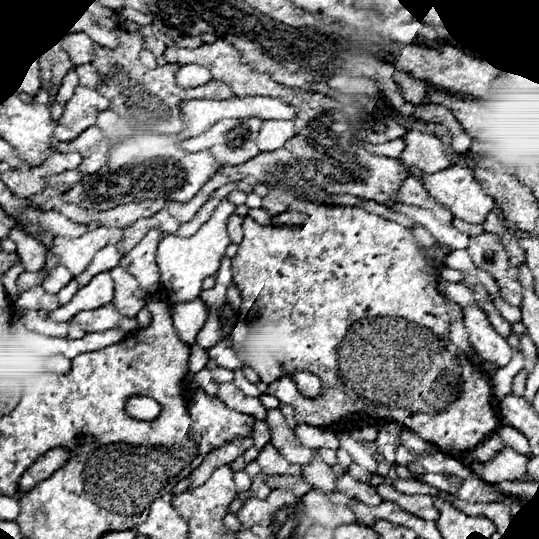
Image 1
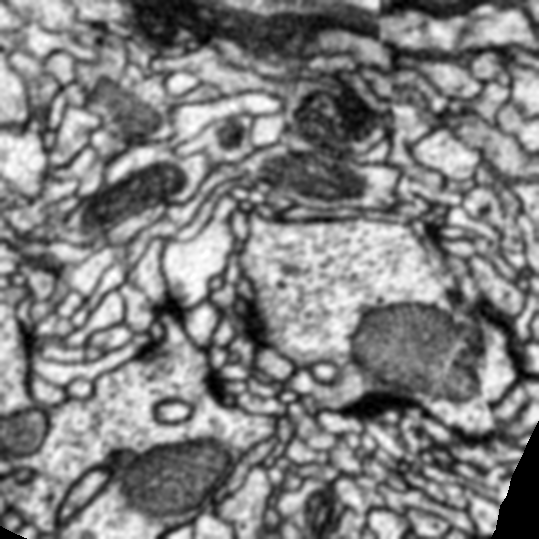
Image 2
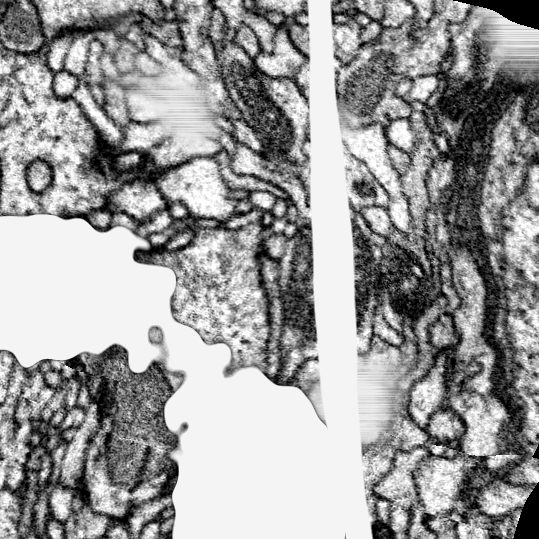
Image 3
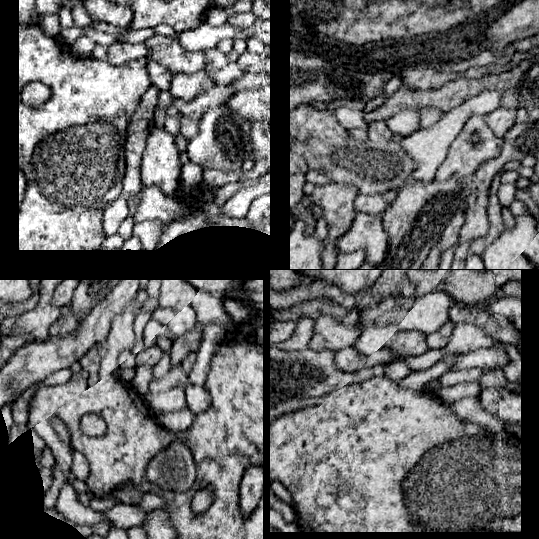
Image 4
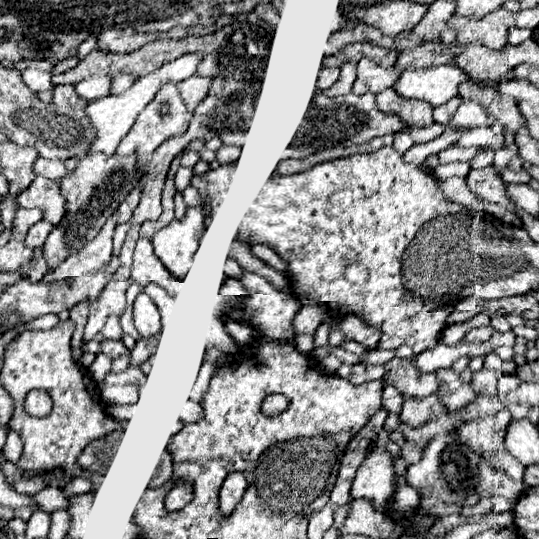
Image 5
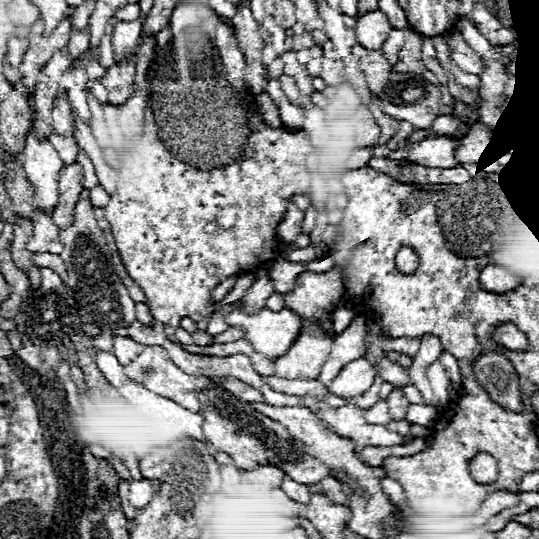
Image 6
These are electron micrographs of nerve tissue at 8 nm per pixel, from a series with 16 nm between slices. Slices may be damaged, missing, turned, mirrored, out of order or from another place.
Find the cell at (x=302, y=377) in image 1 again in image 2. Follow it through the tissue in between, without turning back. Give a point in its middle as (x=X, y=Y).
(x=325, y=372)

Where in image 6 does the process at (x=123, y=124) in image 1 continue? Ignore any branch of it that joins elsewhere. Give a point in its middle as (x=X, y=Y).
(x=231, y=476)

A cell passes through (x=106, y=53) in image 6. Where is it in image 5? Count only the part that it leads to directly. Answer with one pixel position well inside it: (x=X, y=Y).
(x=508, y=175)

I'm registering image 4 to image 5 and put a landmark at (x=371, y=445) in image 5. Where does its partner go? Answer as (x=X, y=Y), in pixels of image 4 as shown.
(x=150, y=126)

